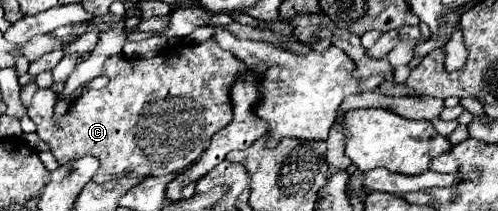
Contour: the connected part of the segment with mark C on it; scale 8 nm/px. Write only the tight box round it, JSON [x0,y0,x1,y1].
[37,39,245,183]

